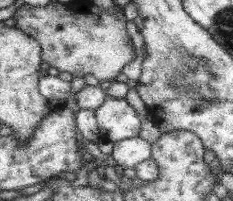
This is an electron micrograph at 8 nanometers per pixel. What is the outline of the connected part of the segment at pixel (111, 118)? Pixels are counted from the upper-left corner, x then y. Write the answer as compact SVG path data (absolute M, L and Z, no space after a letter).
M108 98L97 110L99 142L118 142L138 136L140 118L132 107L122 98Z

